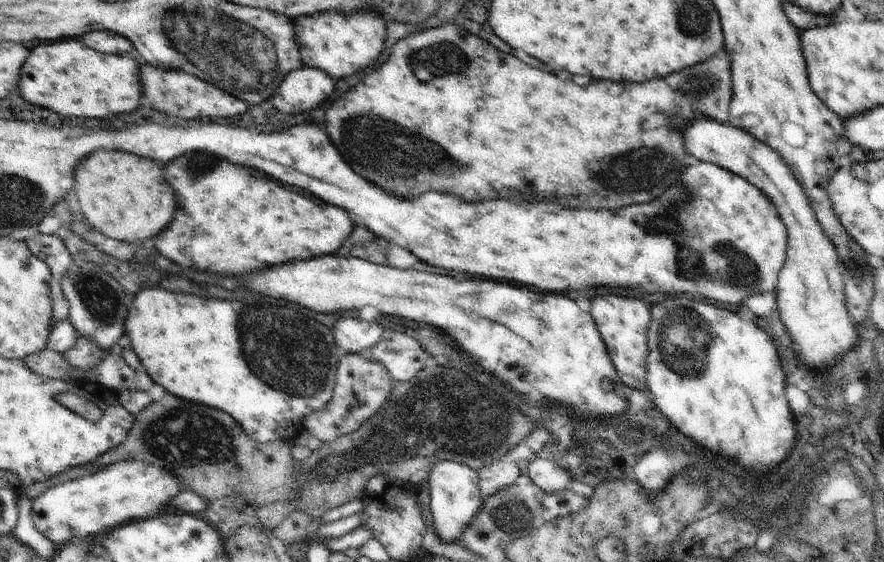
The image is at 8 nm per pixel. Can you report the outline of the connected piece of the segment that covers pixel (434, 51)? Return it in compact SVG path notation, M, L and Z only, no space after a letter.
M452 23L437 24L428 26L422 32L416 32L402 39L392 50L390 60L382 64L376 72L366 76L360 84L350 88L342 98L338 98L326 112L326 132L330 140L334 142L336 150L340 156L346 160L346 164L360 172L362 178L370 180L372 184L384 188L384 192L392 192L394 196L404 196L412 200L412 196L420 196L428 190L434 192L448 192L454 196L460 196L462 200L468 202L480 202L480 200L550 200L556 204L564 204L562 208L626 208L632 204L644 204L652 202L658 196L662 196L672 184L678 182L681 174L690 166L684 164L686 154L686 144L684 144L684 128L688 127L693 121L704 119L710 116L710 120L726 124L728 110L732 102L732 78L730 78L730 62L726 58L714 56L712 60L706 60L692 68L684 68L676 74L670 74L662 80L652 80L648 84L612 84L606 80L600 82L590 82L586 86L578 86L572 80L560 80L554 74L540 72L522 60L518 60L512 54L500 52L498 48L492 46L487 40L468 32L464 27Z

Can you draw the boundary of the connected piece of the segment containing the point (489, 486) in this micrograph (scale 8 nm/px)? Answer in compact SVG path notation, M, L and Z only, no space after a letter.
M506 458L494 462L494 464L482 467L479 471L480 498L485 505L491 496L500 489L509 487L523 477L522 464L514 463Z

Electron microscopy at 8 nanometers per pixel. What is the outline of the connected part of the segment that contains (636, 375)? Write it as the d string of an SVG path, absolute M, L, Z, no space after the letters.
M598 296L592 300L589 313L596 321L622 384L647 392L647 356L649 353L647 332L652 318L650 306L632 298Z

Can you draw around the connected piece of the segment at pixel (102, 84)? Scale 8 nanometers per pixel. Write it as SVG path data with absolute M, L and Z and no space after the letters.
M80 38L29 46L30 58L22 68L22 96L42 108L76 118L106 118L134 112L143 96L141 64L130 54L107 55L86 48Z

